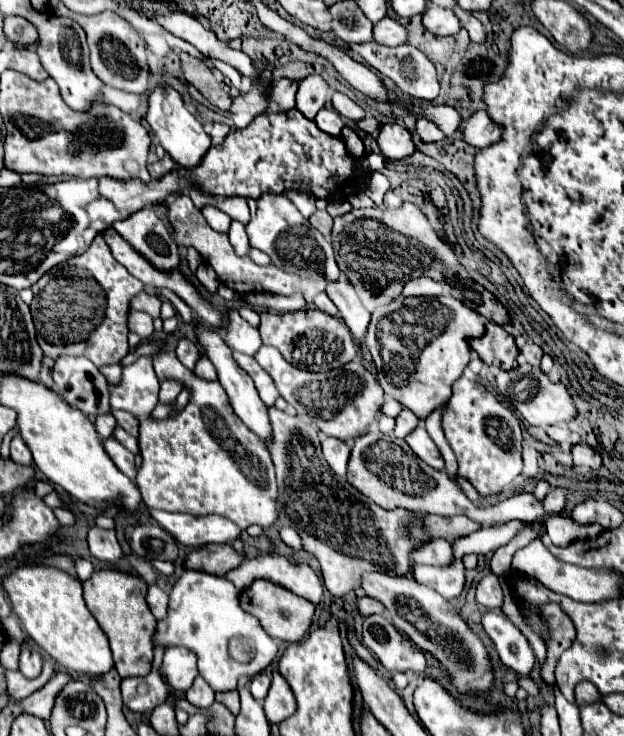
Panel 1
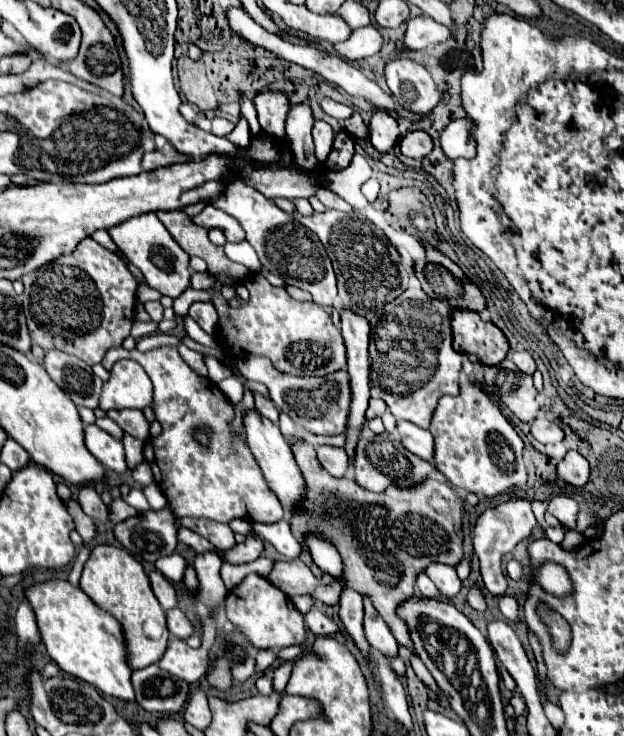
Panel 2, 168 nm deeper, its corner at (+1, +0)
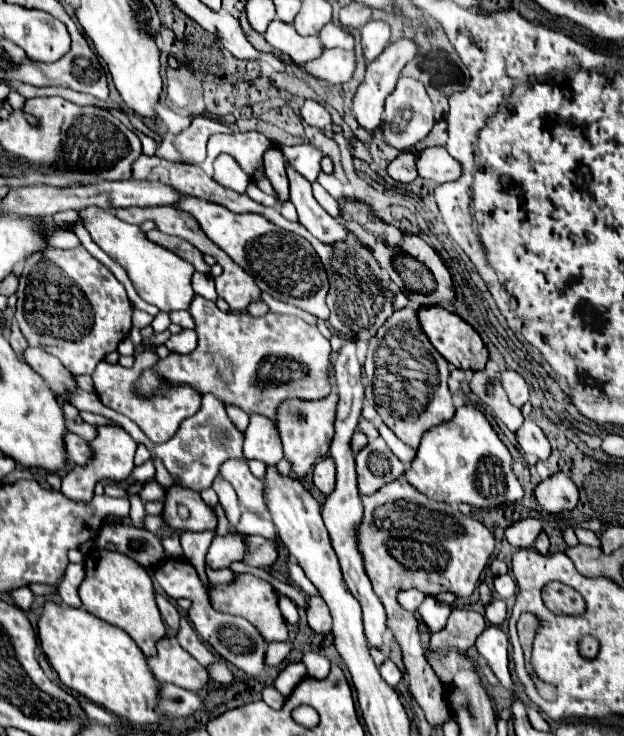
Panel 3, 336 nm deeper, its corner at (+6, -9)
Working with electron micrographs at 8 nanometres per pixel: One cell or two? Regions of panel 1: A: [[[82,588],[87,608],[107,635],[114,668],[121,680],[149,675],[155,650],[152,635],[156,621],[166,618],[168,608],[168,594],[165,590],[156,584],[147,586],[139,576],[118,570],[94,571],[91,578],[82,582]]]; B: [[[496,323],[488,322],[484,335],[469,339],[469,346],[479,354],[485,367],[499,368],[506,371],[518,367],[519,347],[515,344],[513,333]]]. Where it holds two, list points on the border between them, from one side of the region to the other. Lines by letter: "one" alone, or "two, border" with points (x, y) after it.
A: two, border (148, 586), (145, 594), (146, 604), (150, 612), (157, 619)
B: one

